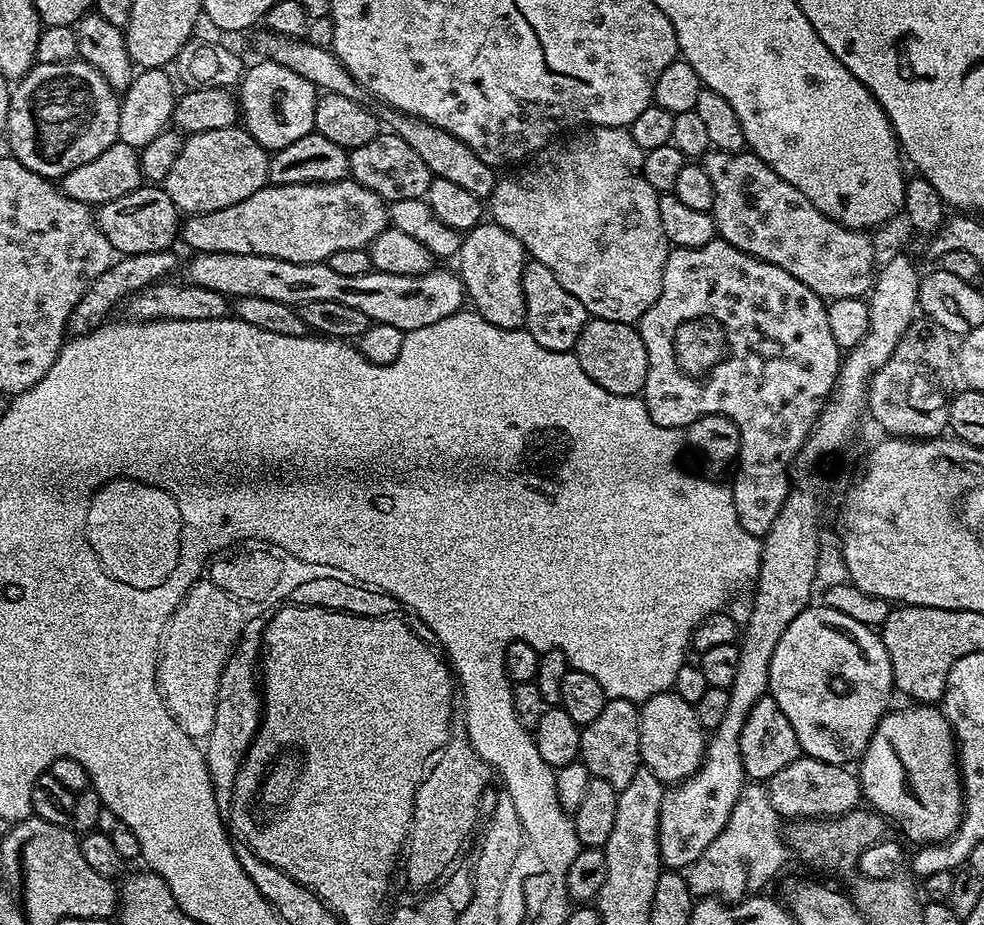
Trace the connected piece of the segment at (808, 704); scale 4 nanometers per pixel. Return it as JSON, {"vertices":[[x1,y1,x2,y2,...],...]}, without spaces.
{"vertices":[[816,607,802,610,802,614,786,626,786,634,782,634,774,658,770,658,768,695,778,702,778,710,786,714,786,722,794,726,803,755,848,766,864,755,878,722,889,711,891,704,888,703,894,697,890,654,886,654,886,646,875,627,868,627,836,609]]}

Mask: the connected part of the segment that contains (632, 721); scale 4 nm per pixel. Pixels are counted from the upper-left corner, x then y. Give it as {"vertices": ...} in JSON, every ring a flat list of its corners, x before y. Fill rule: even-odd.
{"vertices":[[609,699,608,705,594,718,594,722,583,725,580,730,579,763,588,768,588,773,597,780,610,782,618,790,629,786,634,780,634,774,642,767,640,759,640,709,631,700]]}

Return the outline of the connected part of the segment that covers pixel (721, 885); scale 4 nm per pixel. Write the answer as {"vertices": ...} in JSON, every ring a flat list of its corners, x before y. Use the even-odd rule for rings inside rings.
{"vertices":[[752,782,740,792,722,834,718,834,687,869,688,885,696,898,719,898,724,902,742,900,745,896,763,893,767,889,764,887,783,870,787,856,790,852,782,835,782,817,770,806,767,787]]}

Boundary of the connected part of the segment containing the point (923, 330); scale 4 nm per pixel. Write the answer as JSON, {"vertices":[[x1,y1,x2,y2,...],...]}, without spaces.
{"vertices":[[917,318,902,334,894,354,868,384,867,411,878,427,892,438,931,440,948,428,948,371,954,368,954,340,938,322]]}

